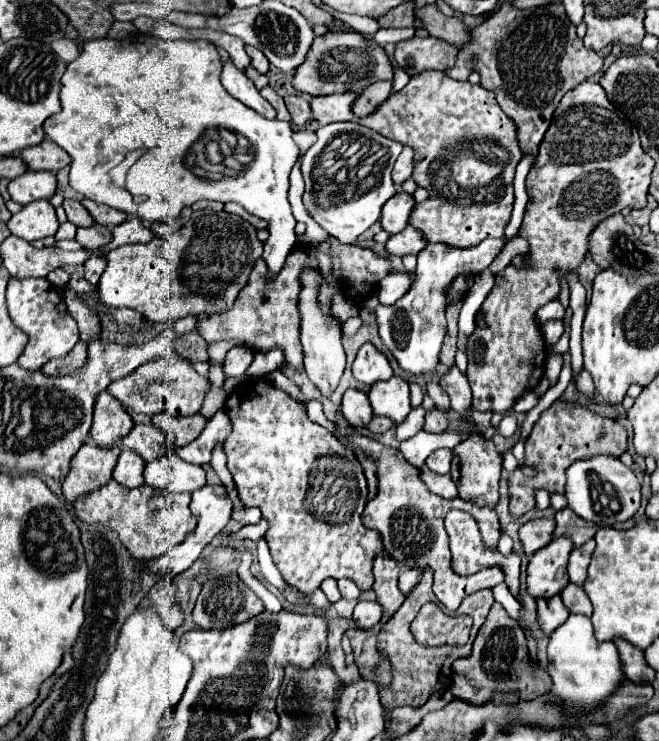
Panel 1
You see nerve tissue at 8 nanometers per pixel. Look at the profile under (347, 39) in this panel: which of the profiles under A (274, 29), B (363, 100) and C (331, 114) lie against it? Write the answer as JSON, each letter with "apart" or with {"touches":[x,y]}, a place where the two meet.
{"A":{"touches":[307,54]},"B":{"touches":[374,82]},"C":{"touches":[333,93]}}

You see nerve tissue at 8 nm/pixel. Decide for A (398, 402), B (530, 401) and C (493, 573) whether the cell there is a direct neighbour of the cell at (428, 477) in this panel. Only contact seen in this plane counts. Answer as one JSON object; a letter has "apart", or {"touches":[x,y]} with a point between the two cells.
{"A":"apart","B":"apart","C":{"touches":[431,490]}}

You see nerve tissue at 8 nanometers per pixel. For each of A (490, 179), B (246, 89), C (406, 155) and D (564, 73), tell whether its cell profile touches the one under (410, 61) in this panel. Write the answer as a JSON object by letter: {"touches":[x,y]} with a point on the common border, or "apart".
{"A":{"touches":[428,69]},"B":"apart","C":"apart","D":{"touches":[454,62]}}

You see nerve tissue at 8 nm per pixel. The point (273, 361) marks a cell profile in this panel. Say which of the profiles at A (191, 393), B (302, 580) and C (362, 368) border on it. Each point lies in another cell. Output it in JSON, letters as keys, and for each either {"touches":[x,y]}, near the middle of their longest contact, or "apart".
{"A":"apart","B":{"touches":[253,377]},"C":"apart"}

